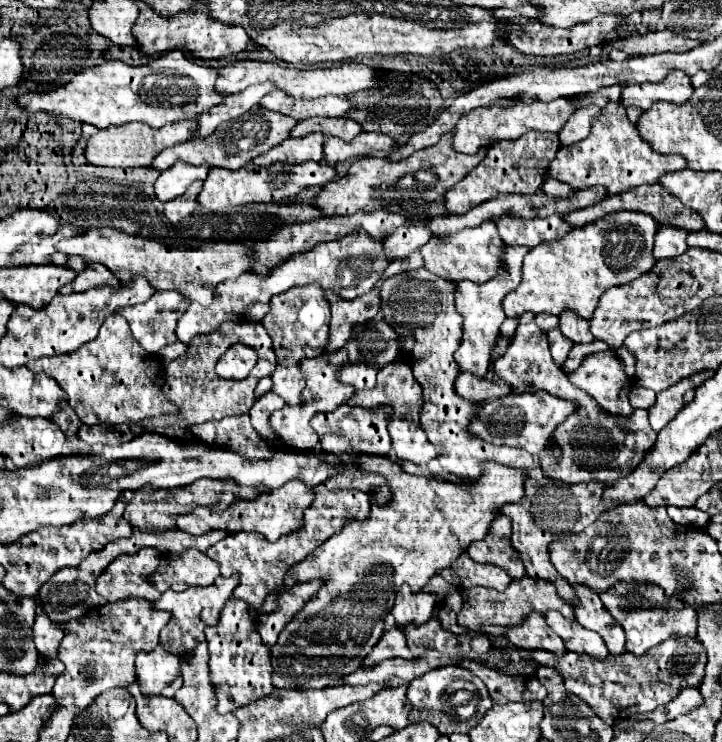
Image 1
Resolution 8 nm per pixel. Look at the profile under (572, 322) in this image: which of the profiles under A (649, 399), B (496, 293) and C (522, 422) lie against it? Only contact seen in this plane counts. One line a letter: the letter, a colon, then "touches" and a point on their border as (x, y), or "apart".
A: apart
B: apart
C: apart

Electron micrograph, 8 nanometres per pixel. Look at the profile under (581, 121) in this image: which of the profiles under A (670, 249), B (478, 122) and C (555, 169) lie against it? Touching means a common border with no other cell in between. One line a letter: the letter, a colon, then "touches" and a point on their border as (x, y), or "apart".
A: apart
B: touches (567, 121)
C: touches (588, 133)

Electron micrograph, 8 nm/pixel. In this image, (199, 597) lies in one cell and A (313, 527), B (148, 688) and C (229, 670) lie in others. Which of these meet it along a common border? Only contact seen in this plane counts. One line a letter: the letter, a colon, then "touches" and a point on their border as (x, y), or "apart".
A: touches (229, 576)
B: touches (169, 651)
C: touches (218, 619)

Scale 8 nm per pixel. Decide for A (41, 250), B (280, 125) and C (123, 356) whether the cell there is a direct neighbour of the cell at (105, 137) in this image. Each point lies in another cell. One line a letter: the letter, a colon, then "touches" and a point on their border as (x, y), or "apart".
A: apart
B: touches (171, 146)
C: apart

